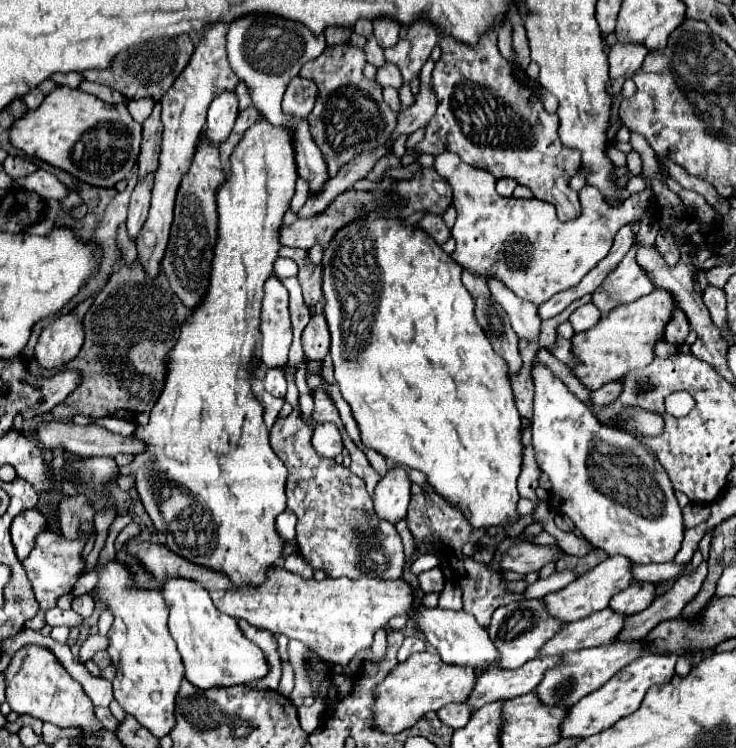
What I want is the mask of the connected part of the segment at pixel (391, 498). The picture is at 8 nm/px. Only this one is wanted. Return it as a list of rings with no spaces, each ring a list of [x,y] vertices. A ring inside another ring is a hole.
[[[402,467],[390,469],[390,473],[376,485],[374,491],[374,513],[382,521],[398,523],[406,517],[410,501],[410,481]]]

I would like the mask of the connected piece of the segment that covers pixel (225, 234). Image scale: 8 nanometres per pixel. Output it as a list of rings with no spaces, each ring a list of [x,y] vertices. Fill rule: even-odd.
[[[264,119],[252,125],[234,149],[232,171],[226,183],[216,193],[220,221],[218,243],[214,247],[210,289],[204,297],[204,303],[182,325],[180,339],[170,353],[166,389],[162,391],[158,403],[150,413],[150,423],[146,427],[138,427],[136,431],[136,437],[142,437],[142,441],[150,441],[150,449],[146,449],[146,453],[142,453],[142,457],[138,457],[134,465],[122,469],[122,473],[134,471],[138,475],[136,489],[140,493],[142,505],[154,521],[154,527],[168,535],[166,545],[190,563],[224,573],[236,587],[262,585],[266,573],[282,559],[282,551],[286,545],[276,531],[276,517],[286,509],[286,467],[270,449],[268,429],[262,419],[264,411],[250,389],[250,357],[254,357],[258,349],[260,305],[264,295],[262,287],[264,281],[270,277],[272,265],[278,257],[278,229],[282,225],[286,209],[290,207],[296,177],[298,173],[290,131],[266,125]],[[158,451],[162,451],[162,481],[176,483],[188,489],[210,511],[214,521],[214,533],[218,533],[218,537],[214,537],[214,549],[174,549],[174,541],[170,541],[170,533],[166,533],[166,521],[160,515],[152,485],[152,473],[160,463],[160,457],[156,457]]]

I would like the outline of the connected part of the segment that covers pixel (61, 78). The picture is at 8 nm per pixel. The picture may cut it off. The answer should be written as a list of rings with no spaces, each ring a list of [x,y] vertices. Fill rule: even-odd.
[[[72,71],[72,73],[64,73],[64,75],[62,75],[62,73],[54,73],[54,75],[50,75],[50,79],[56,81],[58,85],[66,85],[66,87],[72,87],[72,89],[74,89],[74,87],[78,87],[78,83],[80,83],[84,77],[82,77],[80,73],[74,73],[74,71]]]

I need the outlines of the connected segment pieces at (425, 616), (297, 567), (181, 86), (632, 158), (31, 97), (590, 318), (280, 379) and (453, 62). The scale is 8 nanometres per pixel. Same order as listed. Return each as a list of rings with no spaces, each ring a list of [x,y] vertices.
[[[416,605],[416,627],[418,631],[424,633],[424,637],[428,639],[428,643],[440,653],[444,663],[454,663],[454,665],[470,665],[474,669],[478,669],[478,665],[486,665],[486,661],[494,661],[494,657],[498,657],[498,651],[494,649],[494,643],[490,641],[486,629],[482,629],[474,617],[470,617],[464,611],[446,611],[440,607],[424,607],[424,605]]]
[[[295,553],[292,555],[293,556],[285,558],[284,569],[292,573],[298,573],[298,575],[302,575],[304,579],[310,579],[310,577],[312,577],[312,567],[306,565],[304,559],[302,559],[299,554]]]
[[[214,23],[204,31],[200,43],[194,47],[194,53],[192,53],[186,69],[178,75],[178,81],[174,81],[174,85],[162,97],[162,125],[164,125],[164,129],[162,129],[162,145],[160,145],[160,165],[158,165],[154,187],[152,187],[150,215],[142,227],[138,241],[136,241],[138,259],[142,261],[142,265],[150,277],[156,277],[160,271],[160,261],[162,261],[166,245],[168,245],[176,191],[180,187],[182,177],[190,169],[192,157],[196,153],[196,145],[198,145],[202,129],[206,125],[206,111],[218,93],[234,91],[236,85],[238,85],[238,77],[234,77],[234,71],[230,69],[230,65],[226,61],[226,25]]]
[[[636,151],[628,153],[628,163],[626,163],[626,169],[628,169],[628,173],[630,173],[632,177],[642,173],[642,161],[640,161],[640,155],[638,155]]]
[[[32,89],[32,91],[28,91],[26,95],[22,95],[22,101],[26,103],[28,109],[36,109],[36,107],[44,101],[44,97],[46,97],[46,95],[44,95],[40,89]]]
[[[588,303],[588,305],[578,307],[578,309],[570,315],[570,323],[572,323],[574,331],[580,333],[580,331],[586,331],[586,329],[594,327],[600,317],[602,317],[602,313],[600,313],[598,309],[594,309],[594,305]]]
[[[268,369],[266,371],[266,391],[274,397],[286,397],[286,379],[284,369]]]
[[[496,27],[480,37],[476,45],[466,45],[456,41],[452,35],[440,35],[440,49],[442,55],[436,61],[432,71],[432,93],[438,99],[436,115],[428,121],[424,139],[414,145],[414,153],[430,153],[438,155],[444,151],[456,153],[464,163],[484,169],[492,173],[496,179],[514,179],[518,185],[524,185],[532,191],[534,199],[548,201],[556,207],[560,221],[570,221],[580,215],[580,201],[578,193],[570,189],[568,181],[576,175],[580,167],[580,153],[578,149],[570,149],[562,145],[558,137],[558,115],[546,113],[540,97],[532,97],[532,87],[524,85],[514,77],[510,63],[498,51]]]

